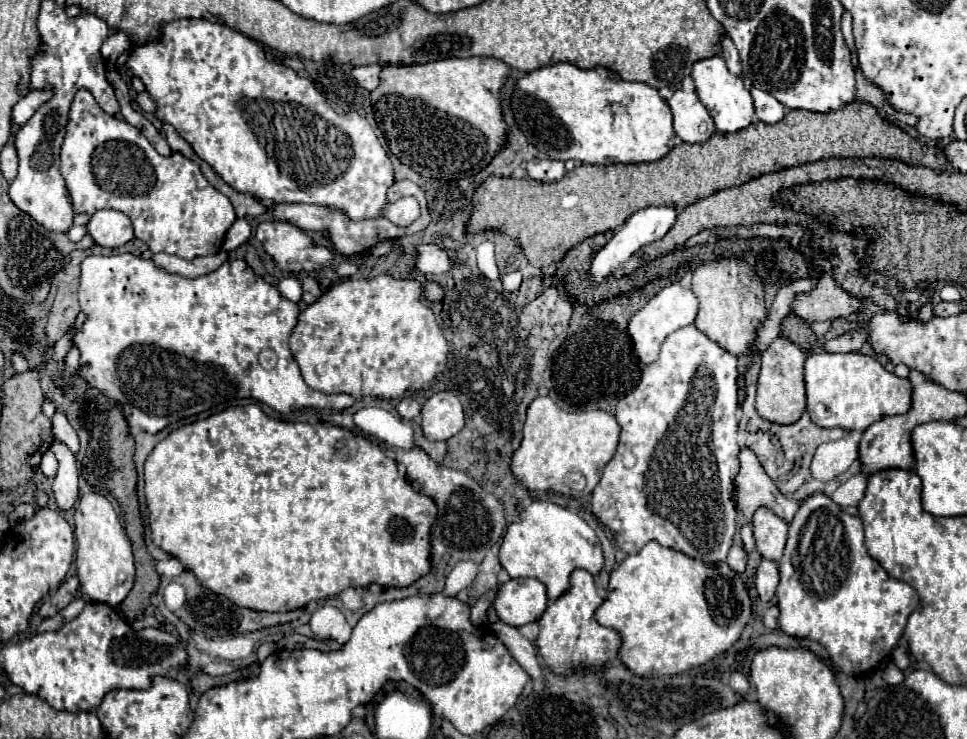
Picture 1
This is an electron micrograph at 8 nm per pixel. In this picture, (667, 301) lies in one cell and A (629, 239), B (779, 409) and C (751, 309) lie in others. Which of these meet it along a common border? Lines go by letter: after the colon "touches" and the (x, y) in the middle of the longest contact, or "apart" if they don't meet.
A: apart
B: apart
C: touches (698, 302)

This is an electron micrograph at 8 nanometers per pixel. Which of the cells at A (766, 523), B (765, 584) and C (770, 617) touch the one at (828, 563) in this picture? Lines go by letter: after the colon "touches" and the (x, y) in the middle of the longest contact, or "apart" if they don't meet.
A: touches (785, 543)
B: touches (778, 582)
C: touches (778, 613)

